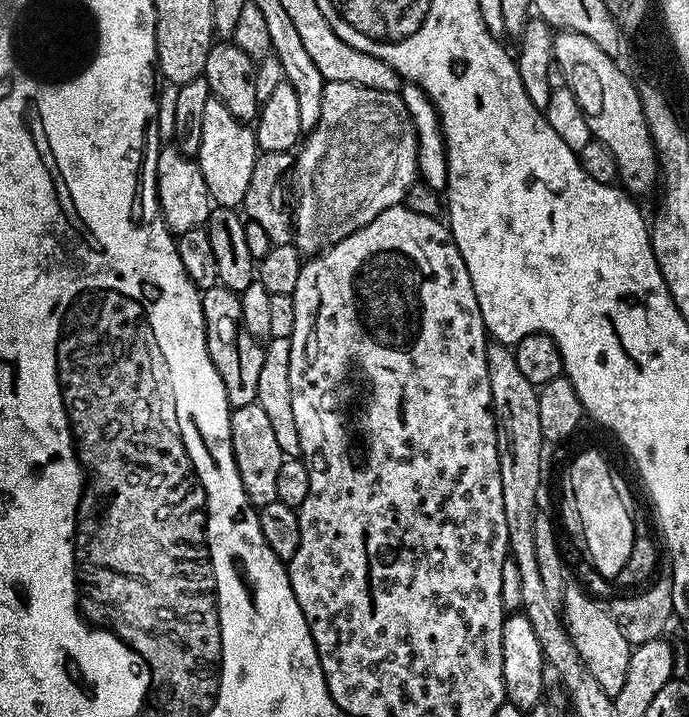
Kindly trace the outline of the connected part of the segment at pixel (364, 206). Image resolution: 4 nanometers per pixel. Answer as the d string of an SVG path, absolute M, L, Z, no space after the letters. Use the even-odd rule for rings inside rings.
M327 81L322 90L322 110L318 114L318 122L303 137L298 148L298 155L294 160L294 243L299 252L302 254L319 254L325 248L331 248L333 244L342 242L342 238L362 230L362 226L374 222L374 218L378 218L378 214L382 214L382 210L403 205L405 194L410 190L410 186L417 183L418 180L417 154L418 146L414 134L414 122L410 118L410 114L406 114L406 106L402 102L399 92L370 90L370 86L358 86L354 82Z

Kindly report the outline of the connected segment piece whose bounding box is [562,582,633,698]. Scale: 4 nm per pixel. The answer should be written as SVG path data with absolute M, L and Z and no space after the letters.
M570 582L564 591L562 601L562 615L564 625L568 628L568 634L574 646L578 648L578 654L582 662L586 662L586 670L594 674L594 679L602 685L602 690L613 698L622 690L622 682L626 682L626 668L630 666L630 654L633 645L618 630L618 622L608 613L607 607L602 603L595 604L576 582Z

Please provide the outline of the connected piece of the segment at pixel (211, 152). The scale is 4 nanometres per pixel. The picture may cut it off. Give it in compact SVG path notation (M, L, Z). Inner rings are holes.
M212 99L206 102L202 117L202 146L199 162L202 178L206 178L206 190L210 190L213 205L239 209L246 198L246 186L250 186L250 173L258 155L256 134L249 125L243 124L222 102Z

